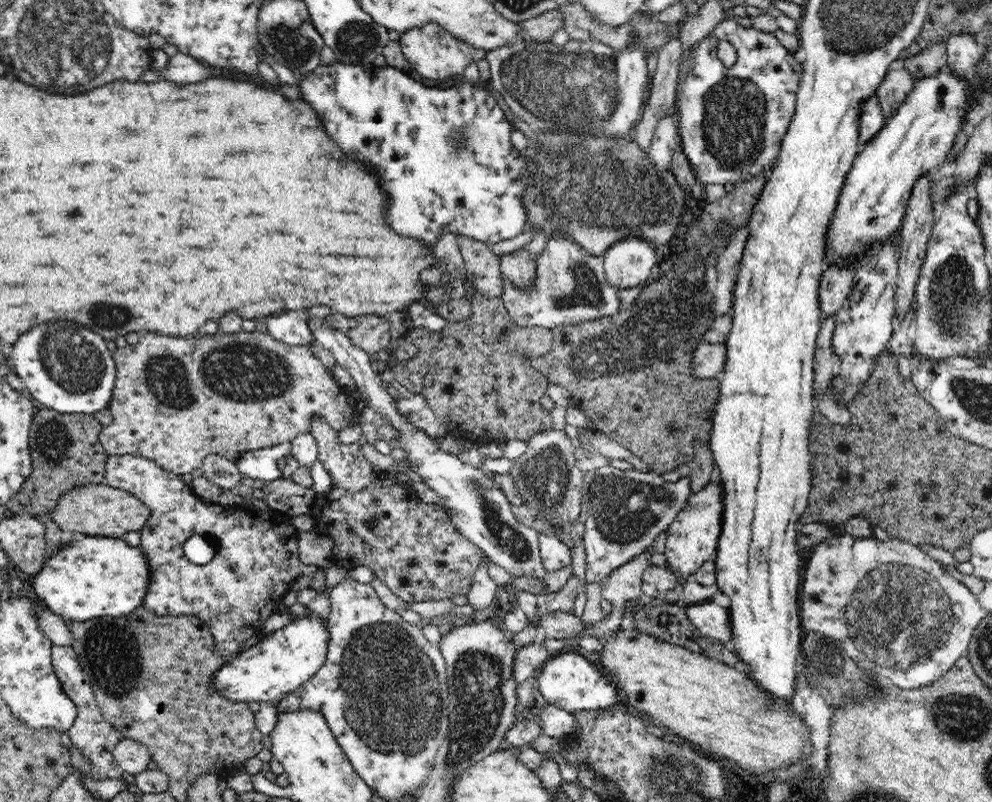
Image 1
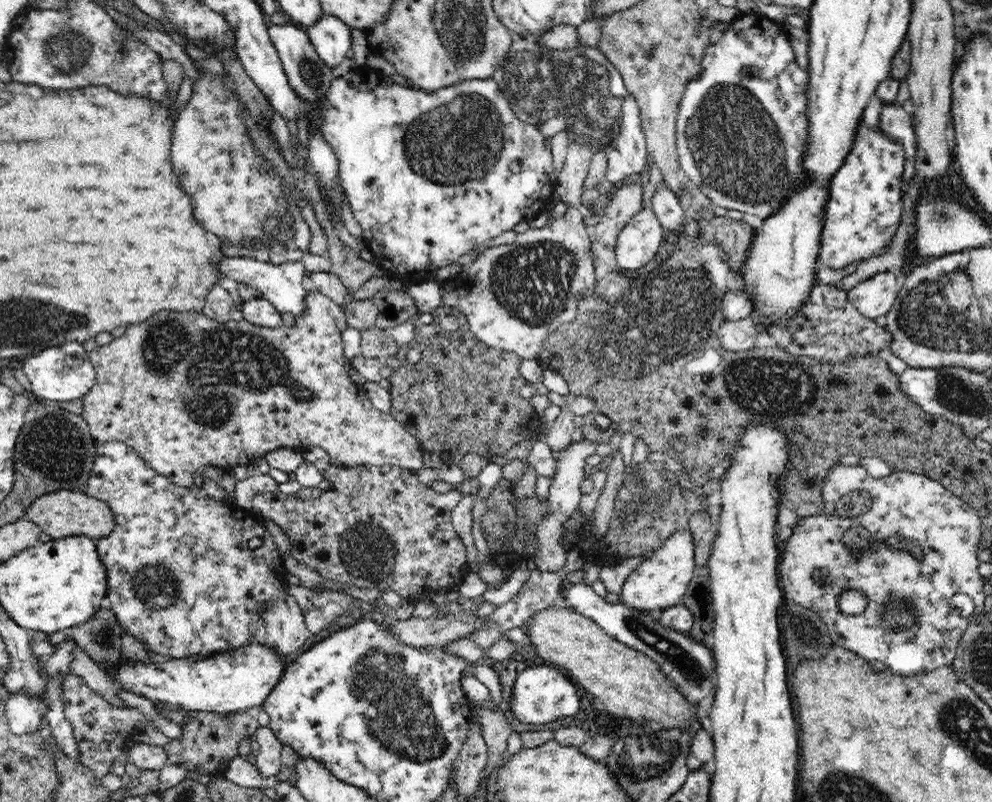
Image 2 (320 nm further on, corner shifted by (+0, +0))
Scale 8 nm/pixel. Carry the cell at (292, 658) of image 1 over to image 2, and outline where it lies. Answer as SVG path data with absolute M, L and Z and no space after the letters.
M252 644L238 649L230 649L225 653L215 655L194 655L186 659L165 658L160 659L156 664L136 664L136 666L124 666L122 671L118 672L119 679L112 675L112 671L106 671L106 674L113 681L118 682L121 688L127 688L133 693L143 695L148 700L164 700L168 704L178 704L180 708L186 708L189 711L200 711L207 713L234 713L244 712L252 706L260 706L276 688L278 682L282 680L284 674L284 662L280 656L276 656L276 648L268 645Z

